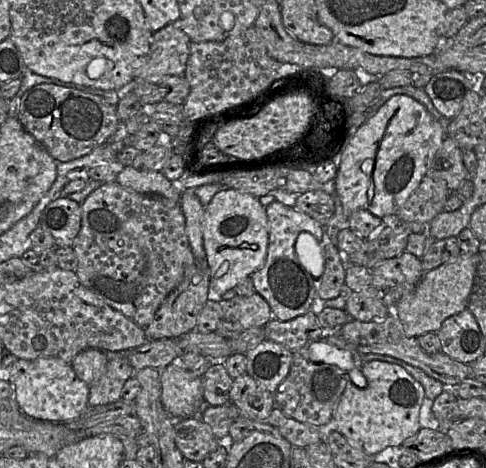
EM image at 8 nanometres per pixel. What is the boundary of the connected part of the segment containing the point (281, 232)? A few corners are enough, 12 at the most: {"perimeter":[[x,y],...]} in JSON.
{"perimeter":[[266,206],[266,260],[250,277],[273,318],[311,311],[331,241],[319,222]]}

